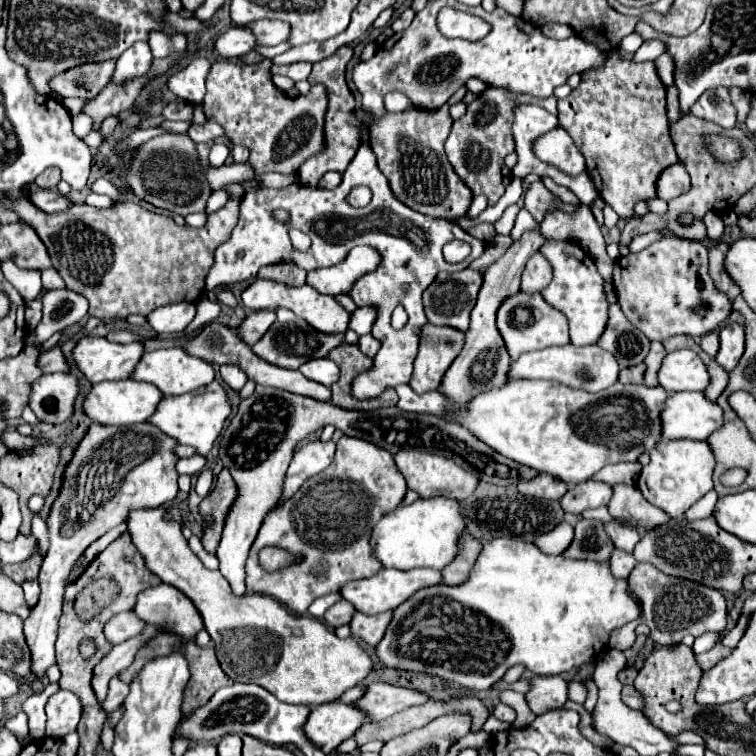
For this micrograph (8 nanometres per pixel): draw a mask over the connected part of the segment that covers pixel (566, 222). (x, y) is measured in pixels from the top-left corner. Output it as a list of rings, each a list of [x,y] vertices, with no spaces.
[[[578,204],[578,208],[574,212],[550,210],[544,216],[544,220],[540,222],[540,232],[546,238],[554,238],[554,240],[576,238],[580,242],[580,246],[594,256],[594,262],[600,268],[602,278],[612,280],[614,262],[606,254],[606,242],[600,232],[600,226],[594,220],[594,216],[586,204]]]

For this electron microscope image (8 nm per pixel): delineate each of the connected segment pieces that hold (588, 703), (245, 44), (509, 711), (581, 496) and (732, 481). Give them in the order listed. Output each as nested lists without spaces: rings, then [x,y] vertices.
[[[587,677],[584,681],[584,684],[586,685],[588,689],[586,701],[584,702],[583,706],[592,713],[592,710],[594,710],[594,707],[597,703],[598,699],[598,688],[596,684],[594,683],[592,677]]]
[[[230,26],[214,44],[214,48],[224,56],[224,58],[238,58],[248,52],[252,52],[256,46],[256,36],[248,28],[240,26]]]
[[[496,704],[496,708],[494,708],[494,716],[498,718],[498,720],[502,720],[502,722],[512,722],[514,718],[516,718],[516,710],[512,708],[512,706],[508,706],[508,704]]]
[[[582,482],[576,486],[570,486],[564,498],[560,500],[560,506],[568,514],[582,514],[584,510],[606,506],[612,498],[612,486],[604,482]]]
[[[732,468],[720,476],[720,482],[724,482],[724,486],[740,486],[746,480],[746,476],[748,476],[748,470]]]

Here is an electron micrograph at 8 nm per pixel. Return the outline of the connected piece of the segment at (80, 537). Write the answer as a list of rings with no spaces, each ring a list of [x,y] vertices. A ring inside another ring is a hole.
[[[94,422],[76,446],[74,456],[64,470],[60,494],[46,518],[50,546],[38,576],[42,594],[30,616],[24,620],[24,636],[32,654],[30,670],[34,674],[34,680],[42,678],[46,670],[56,664],[54,642],[62,614],[60,608],[64,596],[64,580],[72,564],[94,540],[98,540],[110,528],[122,524],[132,510],[158,508],[176,496],[178,458],[172,454],[172,448],[176,444],[178,442],[164,438],[164,434],[160,434],[160,430],[156,430],[156,426],[148,422],[132,426],[104,426]]]

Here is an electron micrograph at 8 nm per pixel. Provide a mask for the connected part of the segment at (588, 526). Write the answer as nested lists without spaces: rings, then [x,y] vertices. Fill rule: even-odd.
[[[580,520],[576,524],[576,534],[572,544],[564,550],[564,558],[572,560],[594,560],[608,562],[614,552],[614,542],[606,534],[602,522],[598,520]]]

